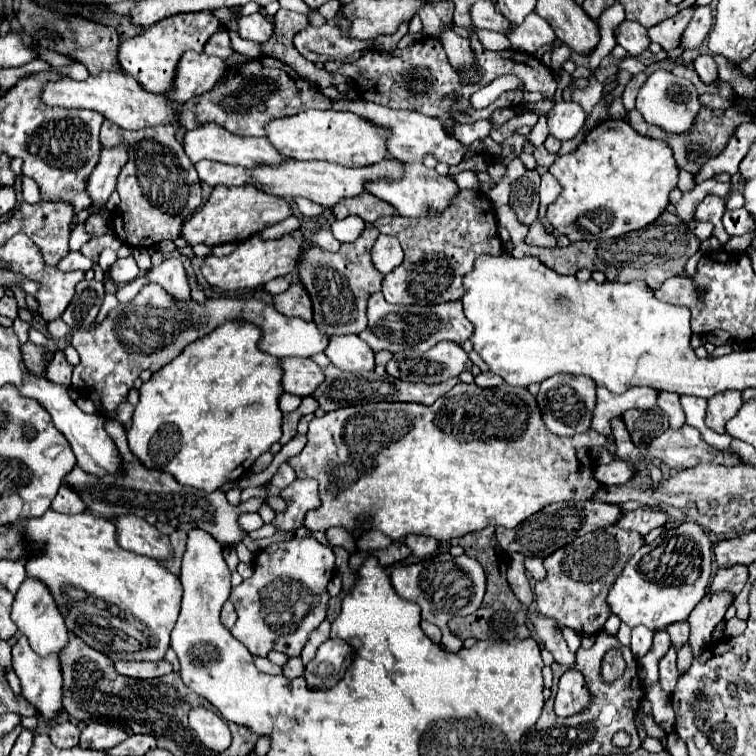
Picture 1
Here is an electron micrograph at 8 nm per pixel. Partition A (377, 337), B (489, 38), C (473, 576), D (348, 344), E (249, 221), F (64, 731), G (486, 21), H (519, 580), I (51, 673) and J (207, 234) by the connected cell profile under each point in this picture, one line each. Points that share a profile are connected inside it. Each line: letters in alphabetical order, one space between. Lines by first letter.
A
B
C
D
E J
F
G
H
I

